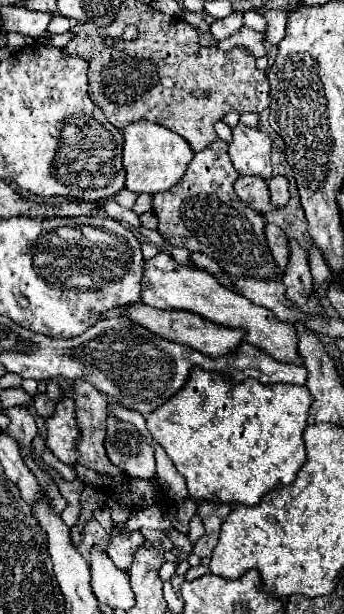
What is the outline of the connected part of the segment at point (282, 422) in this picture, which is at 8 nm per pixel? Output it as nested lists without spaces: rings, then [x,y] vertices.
[[[195,367],[185,387],[147,415],[147,429],[165,449],[177,471],[185,477],[189,497],[229,505],[257,505],[265,493],[291,485],[297,471],[305,463],[303,429],[307,427],[307,411],[311,401],[311,393],[301,385],[263,385],[253,379],[231,383],[217,373],[207,373]]]

